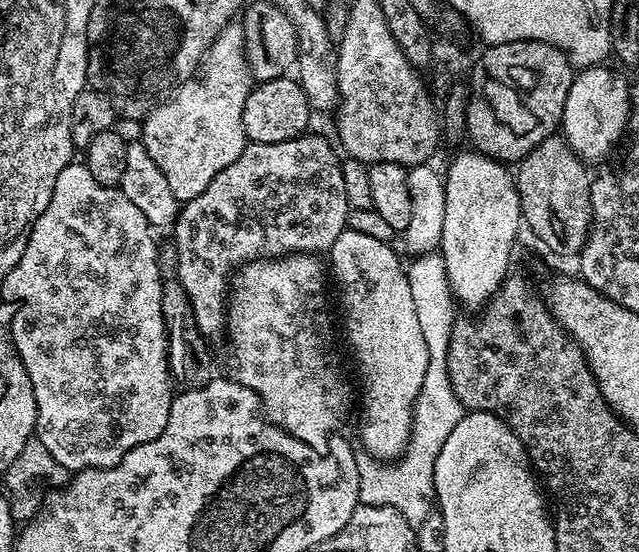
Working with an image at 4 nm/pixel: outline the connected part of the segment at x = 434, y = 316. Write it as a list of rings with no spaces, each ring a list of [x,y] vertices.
[[[441,251],[425,252],[413,261],[414,265],[408,268],[410,285],[412,286],[412,302],[416,305],[416,319],[420,321],[420,330],[424,330],[424,343],[428,346],[428,370],[424,374],[424,386],[420,386],[420,394],[414,403],[414,421],[410,431],[410,441],[406,451],[393,462],[375,460],[369,454],[358,456],[358,473],[360,474],[359,501],[372,506],[392,506],[408,518],[412,525],[419,525],[428,518],[430,512],[435,511],[436,497],[434,494],[434,471],[436,458],[440,458],[440,450],[444,450],[444,442],[452,430],[456,430],[456,422],[460,422],[464,409],[460,398],[456,398],[456,390],[452,390],[450,375],[446,369],[448,346],[450,345],[450,330],[456,319],[456,301],[450,295],[450,283],[446,277],[446,267]]]

